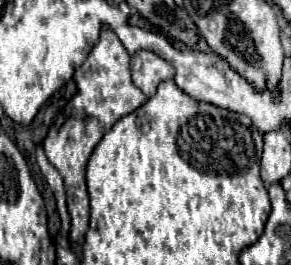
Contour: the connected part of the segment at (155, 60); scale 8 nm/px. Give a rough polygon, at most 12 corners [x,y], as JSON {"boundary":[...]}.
{"boundary":[[155,52],[131,56],[133,84],[149,98],[175,70]]}

